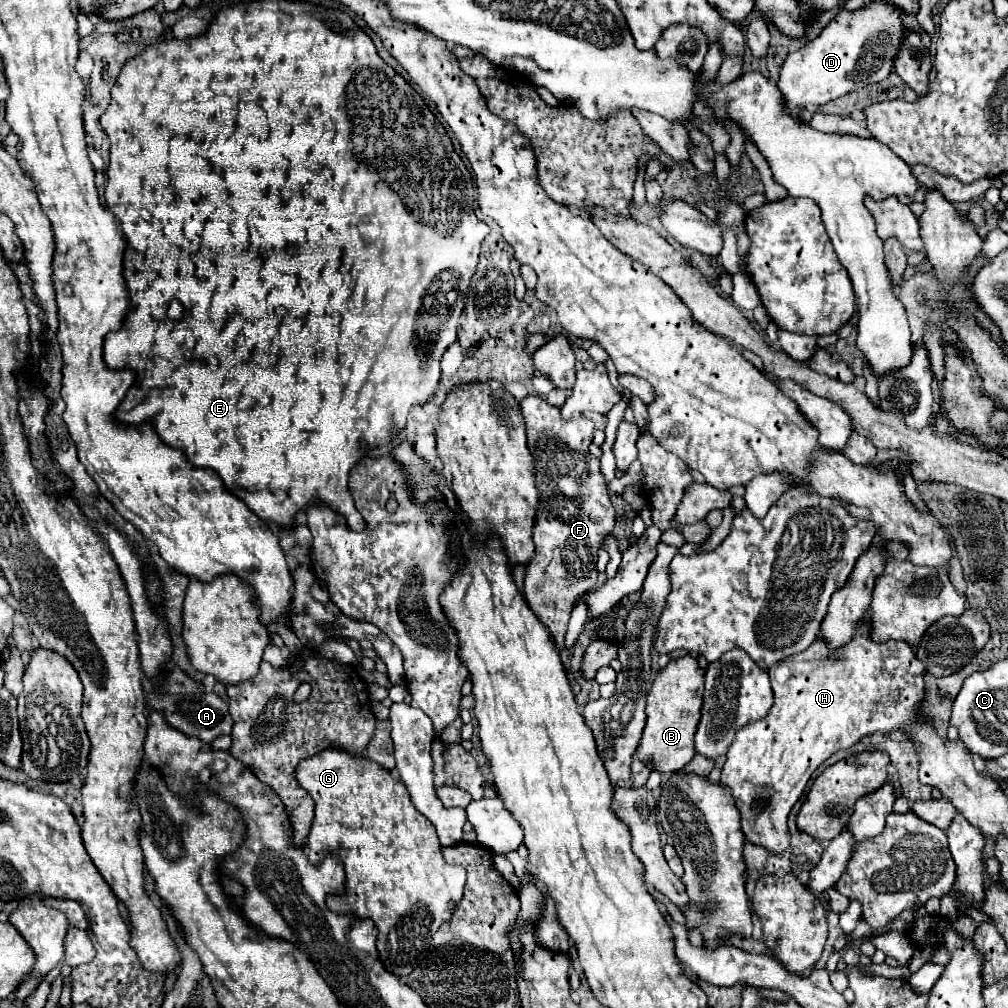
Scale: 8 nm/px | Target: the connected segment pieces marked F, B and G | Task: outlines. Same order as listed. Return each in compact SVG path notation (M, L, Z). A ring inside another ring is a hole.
M529 395L521 401L521 411L527 427L527 447L535 459L535 485L539 489L539 507L533 525L533 541L535 555L527 563L525 587L523 595L535 615L547 625L557 647L565 651L565 633L571 609L575 601L597 587L597 551L603 547L605 537L613 533L615 525L615 509L609 501L607 483L599 471L599 459L589 453L589 443L593 439L593 421L587 417L577 417L573 421L565 421L561 411L549 405L539 395Z
M685 655L681 659L671 659L667 667L663 667L647 695L647 725L643 729L643 737L639 749L635 753L637 759L647 761L653 759L653 769L663 773L673 773L683 769L695 755L693 749L693 733L697 731L697 721L701 719L701 697L705 685L705 671L699 667L697 659Z
M325 749L313 757L307 757L303 759L299 765L297 765L297 771L295 771L295 777L297 781L301 783L303 789L309 791L309 795L313 797L315 801L315 817L313 817L313 823L311 823L311 829L309 829L309 837L307 837L307 847L309 847L309 861L311 863L319 863L325 855L327 849L335 851L343 863L343 869L345 869L345 887L347 891L343 895L335 895L331 897L327 903L329 903L329 909L335 911L335 913L355 913L359 917L369 917L375 927L377 927L377 951L379 951L379 957L385 965L385 969L389 969L389 973L395 973L397 977L407 977L417 965L419 961L427 955L429 951L429 945L431 945L431 939L433 935L439 931L439 927L449 921L449 917L453 915L453 909L457 907L457 903L461 901L463 897L463 885L465 885L465 869L461 865L449 865L443 855L441 855L441 845L437 841L437 833L433 829L433 825L427 821L427 817L423 817L415 805L411 803L409 799L409 791L407 787L397 779L393 777L393 773L385 767L381 767L379 763L367 759L367 757L349 757L347 753L341 753L341 749Z

